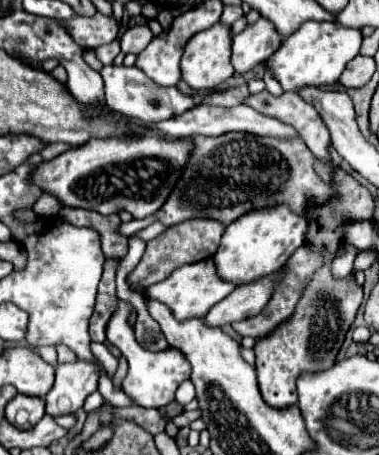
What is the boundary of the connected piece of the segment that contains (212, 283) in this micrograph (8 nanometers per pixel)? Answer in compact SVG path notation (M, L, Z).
M207 258L197 264L185 264L177 270L173 270L173 274L167 276L165 280L145 288L145 296L149 300L163 302L179 322L185 322L185 320L193 320L193 318L203 318L209 312L209 308L213 304L217 304L219 300L223 300L227 294L231 294L233 288L235 288L235 284L225 282L217 276L213 260Z

